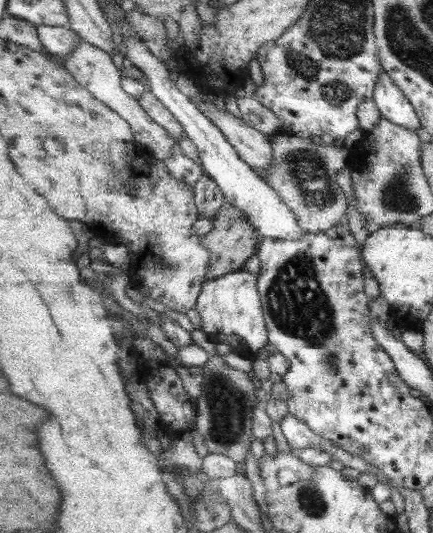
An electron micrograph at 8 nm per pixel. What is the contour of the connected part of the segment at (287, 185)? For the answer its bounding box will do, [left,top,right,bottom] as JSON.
[264,134,350,231]

